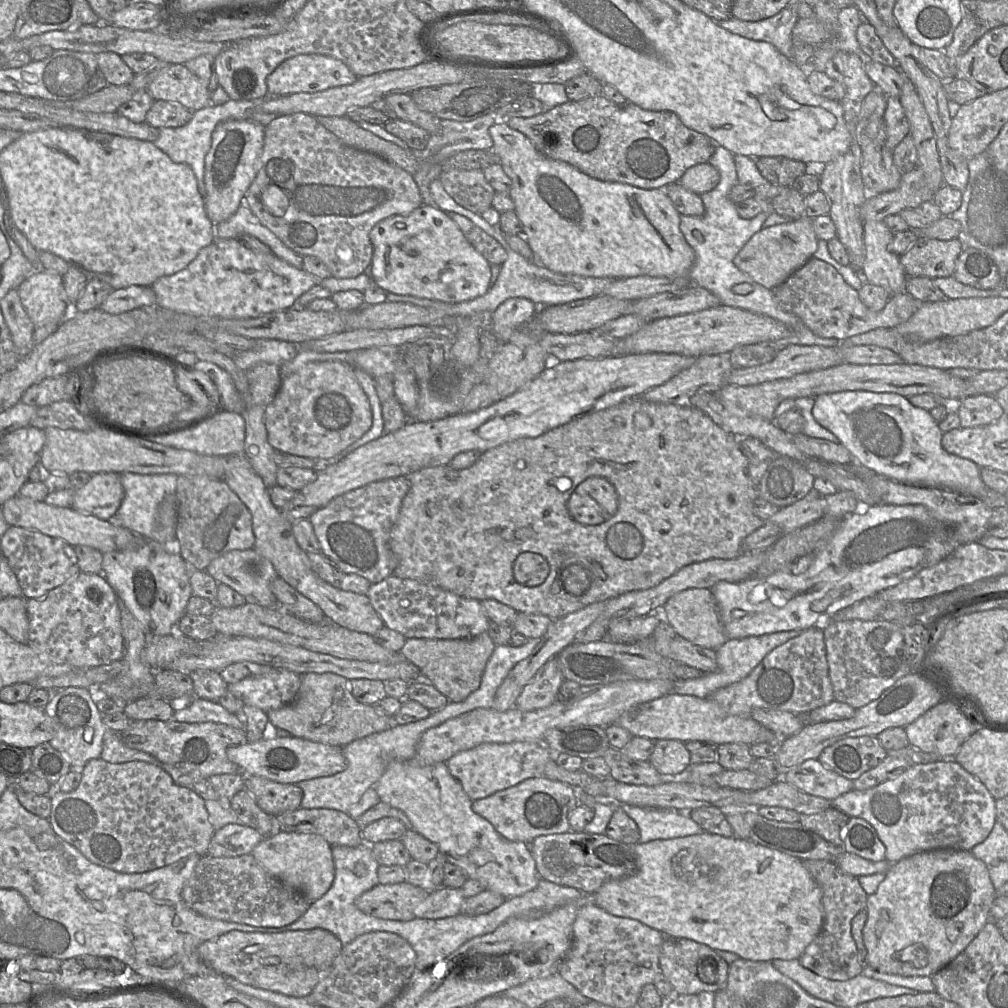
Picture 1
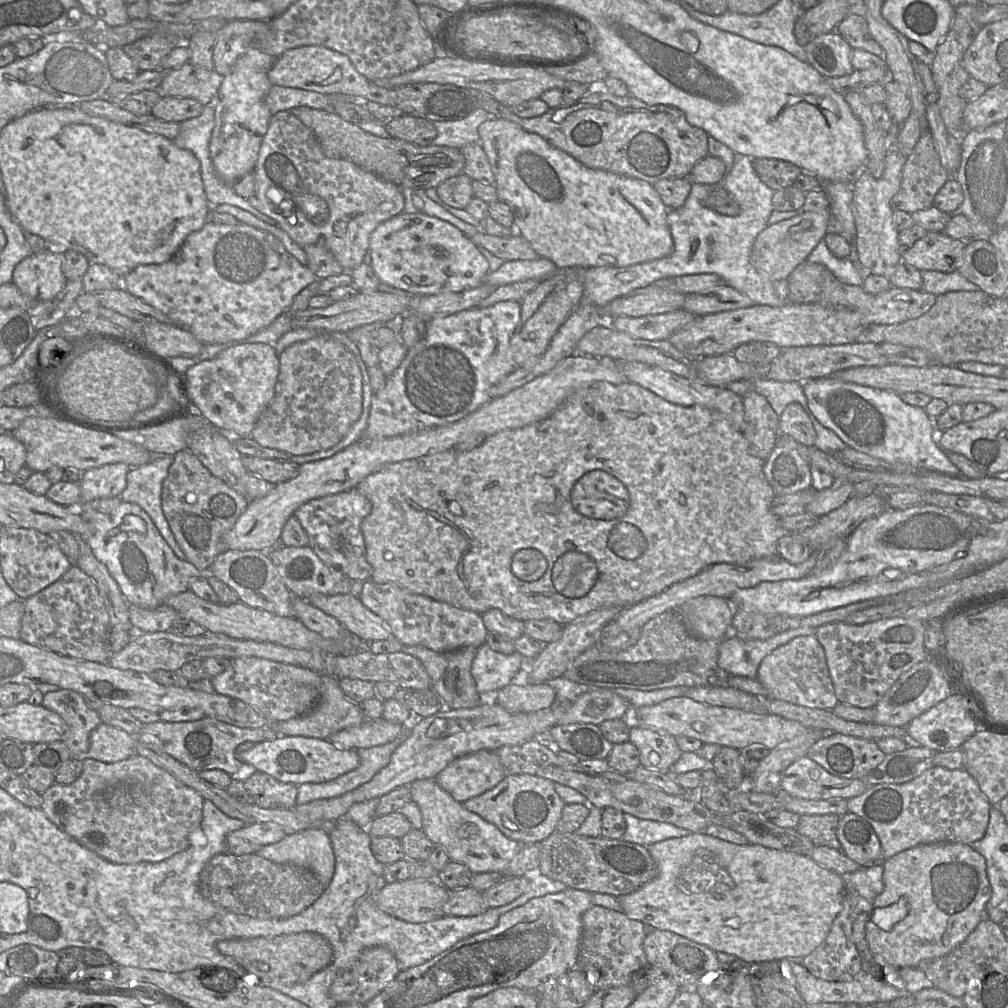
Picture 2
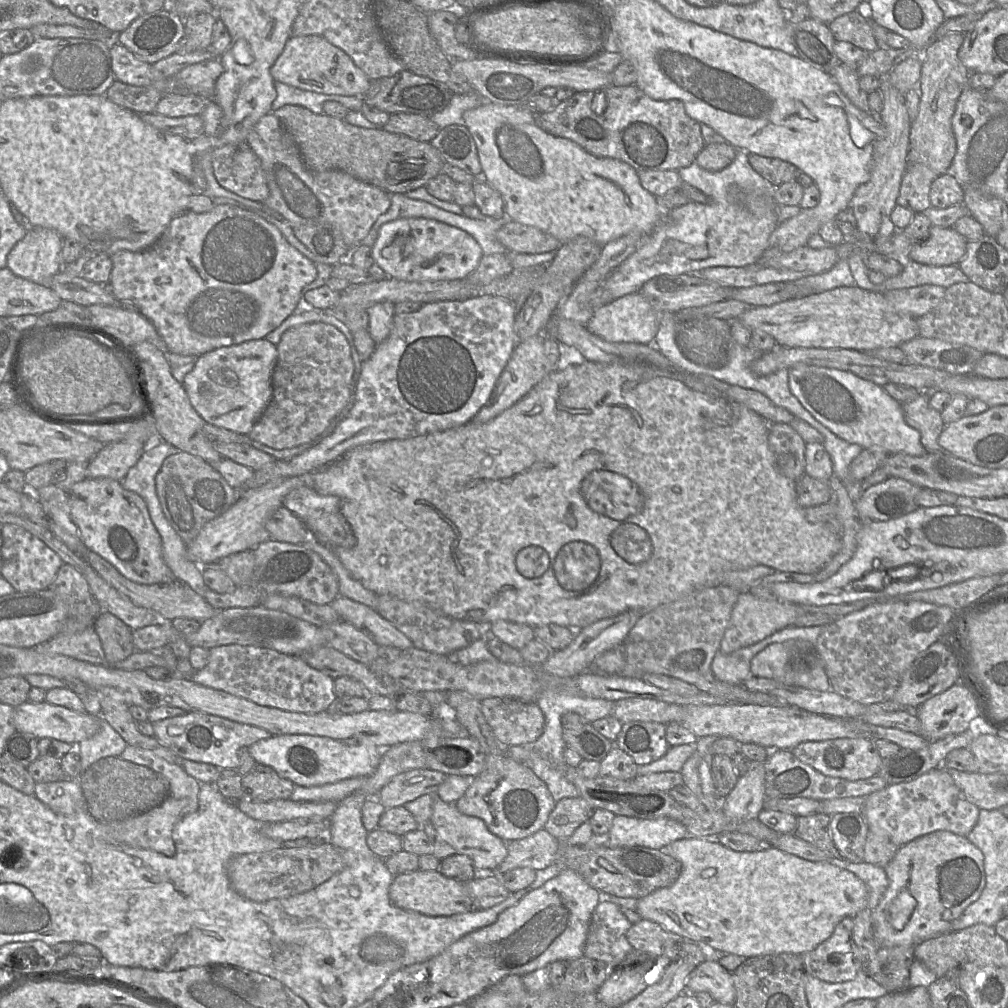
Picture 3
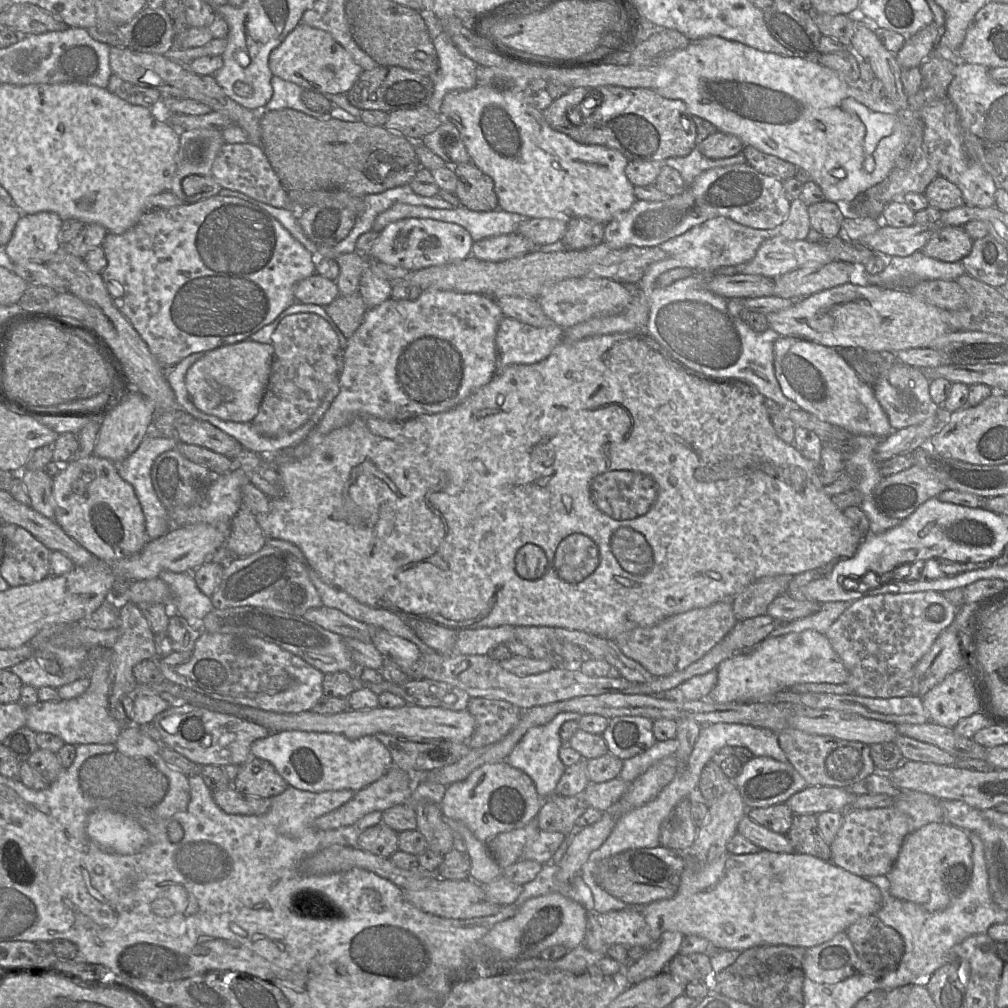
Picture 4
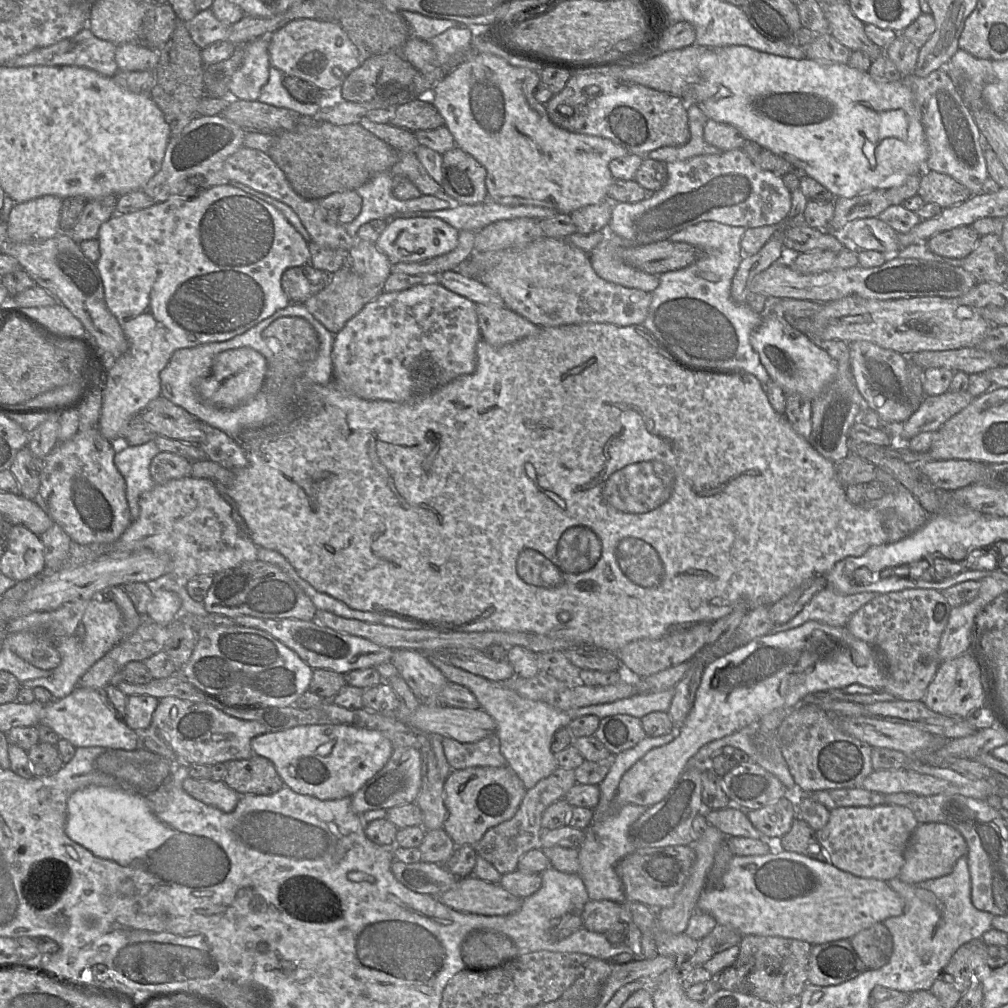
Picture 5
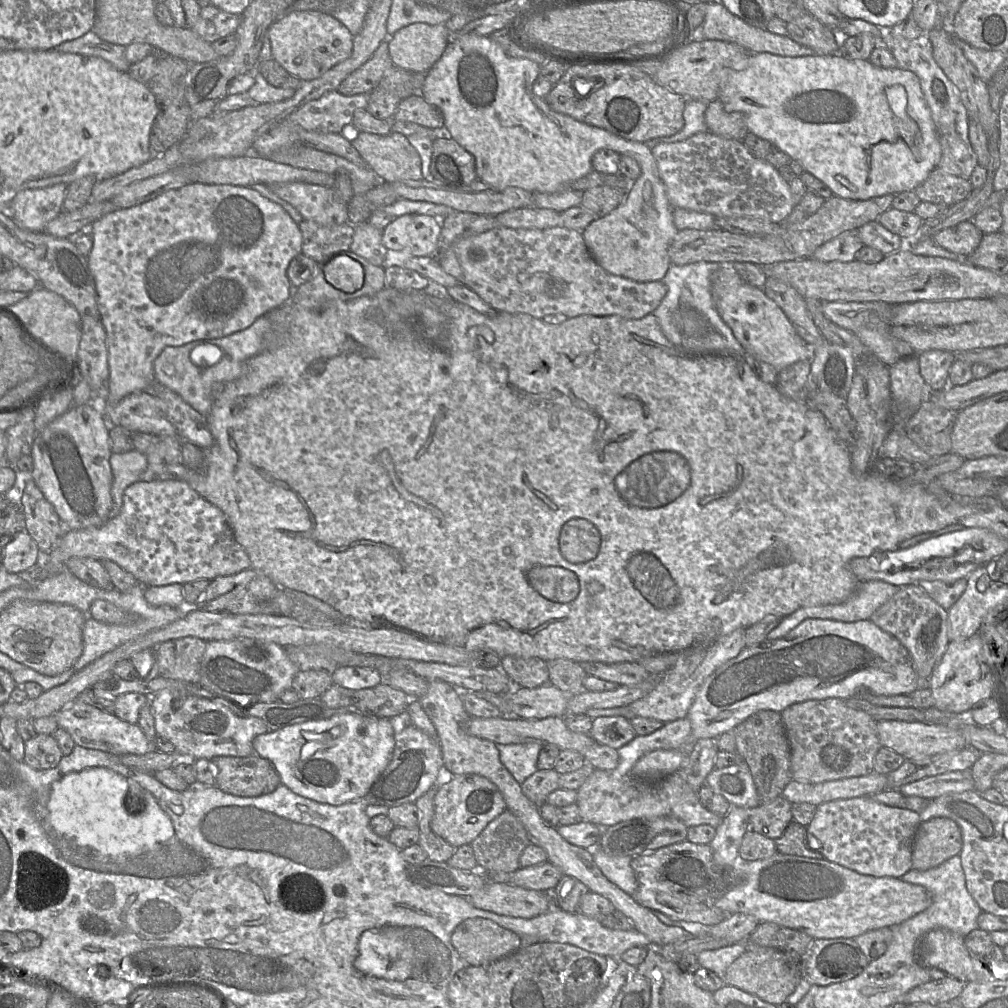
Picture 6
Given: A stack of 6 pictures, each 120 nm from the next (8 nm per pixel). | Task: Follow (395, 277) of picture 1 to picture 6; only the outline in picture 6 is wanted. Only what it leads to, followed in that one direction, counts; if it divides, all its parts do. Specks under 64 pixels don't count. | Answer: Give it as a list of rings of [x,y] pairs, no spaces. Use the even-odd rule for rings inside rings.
[[[405,214],[394,218],[382,230],[382,243],[394,252],[416,257],[436,257],[440,250],[441,230],[438,218]]]

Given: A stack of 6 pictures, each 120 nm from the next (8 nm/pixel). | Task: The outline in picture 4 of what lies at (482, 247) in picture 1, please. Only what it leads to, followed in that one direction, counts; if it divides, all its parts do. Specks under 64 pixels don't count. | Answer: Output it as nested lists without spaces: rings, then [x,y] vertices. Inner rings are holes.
[[[532,218],[523,221],[516,232],[528,238],[536,246],[542,246],[562,240],[566,229],[567,222],[561,220]]]

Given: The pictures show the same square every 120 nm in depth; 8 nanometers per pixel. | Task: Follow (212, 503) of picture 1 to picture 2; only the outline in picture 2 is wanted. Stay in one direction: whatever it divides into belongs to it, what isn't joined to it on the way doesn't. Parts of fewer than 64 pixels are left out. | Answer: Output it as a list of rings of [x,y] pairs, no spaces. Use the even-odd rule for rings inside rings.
[[[188,450],[173,456],[161,492],[163,513],[185,554],[186,560],[202,572],[209,571],[217,555],[226,550],[225,534],[244,512],[249,500],[213,475]]]

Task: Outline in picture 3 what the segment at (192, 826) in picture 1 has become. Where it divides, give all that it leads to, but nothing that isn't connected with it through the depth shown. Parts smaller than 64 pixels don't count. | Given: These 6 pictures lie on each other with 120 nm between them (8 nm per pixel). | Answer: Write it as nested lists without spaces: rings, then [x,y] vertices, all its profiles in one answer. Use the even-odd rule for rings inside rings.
[[[127,745],[119,757],[147,766],[164,775],[170,782],[170,794],[163,803],[145,813],[124,820],[102,822],[106,825],[106,841],[110,844],[123,844],[135,848],[150,849],[167,857],[173,857],[176,853],[172,836],[173,829],[184,817],[198,810],[201,783],[190,776],[179,763],[168,762],[151,750]],[[78,779],[36,783],[34,795],[56,813],[73,815],[87,811],[87,803]]]

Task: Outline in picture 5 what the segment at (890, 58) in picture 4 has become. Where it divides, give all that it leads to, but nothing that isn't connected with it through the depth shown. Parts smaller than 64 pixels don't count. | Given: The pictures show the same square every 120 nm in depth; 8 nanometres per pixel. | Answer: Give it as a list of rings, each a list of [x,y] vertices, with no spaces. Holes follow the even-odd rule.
[[[848,2],[822,4],[828,20],[830,34],[851,51],[862,51],[873,61],[884,50],[873,43],[866,35],[863,23],[851,11]]]

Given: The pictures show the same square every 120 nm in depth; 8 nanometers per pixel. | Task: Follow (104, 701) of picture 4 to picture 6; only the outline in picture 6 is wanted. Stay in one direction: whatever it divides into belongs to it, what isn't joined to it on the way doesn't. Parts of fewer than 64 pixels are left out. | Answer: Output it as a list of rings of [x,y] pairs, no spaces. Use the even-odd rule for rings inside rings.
[[[73,701],[64,709],[54,714],[58,726],[64,728],[77,745],[85,748],[97,749],[114,755],[146,754],[155,748],[155,740],[150,741],[140,726],[126,722],[114,713],[109,713],[94,706]]]

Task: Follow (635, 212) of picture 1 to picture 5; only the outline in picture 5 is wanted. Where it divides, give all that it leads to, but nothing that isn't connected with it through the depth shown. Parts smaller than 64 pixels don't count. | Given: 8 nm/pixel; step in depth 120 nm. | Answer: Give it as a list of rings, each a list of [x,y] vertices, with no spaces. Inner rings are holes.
[[[474,53],[457,67],[448,72],[431,89],[430,101],[445,120],[445,126],[451,132],[456,146],[473,156],[486,170],[486,188],[488,199],[509,205],[533,205],[556,210],[558,213],[570,214],[573,211],[589,205],[599,204],[608,199],[608,189],[613,181],[609,170],[609,163],[617,158],[629,155],[628,151],[613,141],[585,134],[569,132],[555,125],[549,118],[545,105],[534,97],[534,90],[540,83],[540,74],[537,71],[516,67],[509,64],[500,56],[488,53]]]

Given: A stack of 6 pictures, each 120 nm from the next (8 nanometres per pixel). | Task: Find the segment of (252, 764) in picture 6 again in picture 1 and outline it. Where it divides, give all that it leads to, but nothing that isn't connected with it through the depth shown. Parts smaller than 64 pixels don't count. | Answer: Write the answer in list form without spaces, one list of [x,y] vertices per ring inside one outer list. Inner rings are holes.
[[[248,776],[245,788],[266,813],[279,815],[300,808],[303,790],[296,784],[278,783],[261,776]]]

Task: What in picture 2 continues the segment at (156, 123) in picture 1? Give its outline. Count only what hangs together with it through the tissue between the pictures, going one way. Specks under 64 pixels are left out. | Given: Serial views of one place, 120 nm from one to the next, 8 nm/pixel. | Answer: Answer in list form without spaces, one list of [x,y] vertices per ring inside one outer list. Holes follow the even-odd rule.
[[[162,96],[153,107],[151,114],[164,121],[182,122],[199,116],[204,107],[192,98]]]

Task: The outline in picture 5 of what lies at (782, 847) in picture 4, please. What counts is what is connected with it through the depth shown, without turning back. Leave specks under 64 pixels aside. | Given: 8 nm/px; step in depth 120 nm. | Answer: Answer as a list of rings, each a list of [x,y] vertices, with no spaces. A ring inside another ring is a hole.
[[[729,806],[718,810],[703,809],[703,813],[707,822],[718,828],[727,837],[737,836],[757,839],[770,844],[777,843],[756,829],[744,810]]]

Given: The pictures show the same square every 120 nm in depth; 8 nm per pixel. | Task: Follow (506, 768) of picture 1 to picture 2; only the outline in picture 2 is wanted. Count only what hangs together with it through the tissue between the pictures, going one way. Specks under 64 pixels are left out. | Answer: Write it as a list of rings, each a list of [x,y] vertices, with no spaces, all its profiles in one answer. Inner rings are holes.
[[[478,751],[450,762],[434,781],[452,798],[464,803],[497,786],[507,773],[494,751]]]

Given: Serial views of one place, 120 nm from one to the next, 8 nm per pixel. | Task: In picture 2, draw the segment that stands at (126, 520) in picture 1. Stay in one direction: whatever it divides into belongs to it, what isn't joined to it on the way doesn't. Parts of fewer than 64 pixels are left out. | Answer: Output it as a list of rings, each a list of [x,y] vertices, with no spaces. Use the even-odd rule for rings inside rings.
[[[166,455],[156,457],[145,465],[130,467],[126,487],[119,497],[125,502],[139,505],[152,519],[175,555],[181,560],[186,560],[169,527],[161,504],[162,484],[172,461],[173,456]]]

